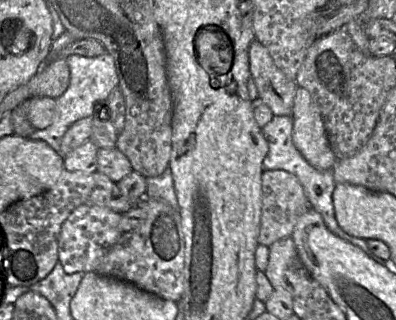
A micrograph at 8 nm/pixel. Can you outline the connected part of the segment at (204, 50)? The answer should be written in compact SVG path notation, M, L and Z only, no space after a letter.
M217 29L204 31L196 37L197 61L211 81L224 77L232 62L228 46L221 37L222 32Z

